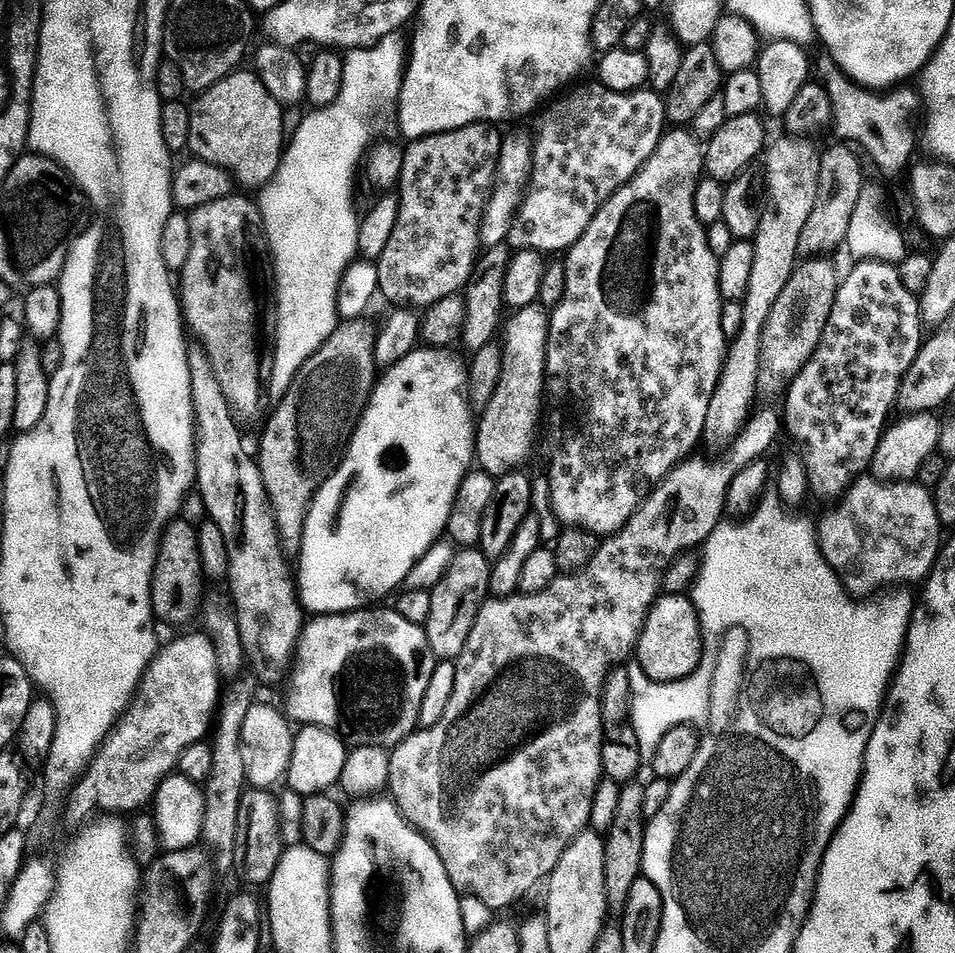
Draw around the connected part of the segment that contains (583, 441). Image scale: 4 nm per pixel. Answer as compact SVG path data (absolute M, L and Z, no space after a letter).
M684 126L665 131L652 157L640 167L634 179L619 188L600 207L588 229L578 238L575 246L567 251L572 256L572 264L563 261L564 293L568 296L568 304L564 304L564 308L556 305L560 309L560 316L554 316L556 328L548 325L548 335L552 338L552 368L546 372L550 388L556 391L558 399L568 403L569 408L568 425L565 426L564 437L560 440L564 448L553 454L552 465L546 471L550 508L556 511L561 525L575 526L584 529L585 532L602 536L616 532L636 512L654 486L659 485L660 481L695 449L692 447L699 442L700 435L708 424L708 415L712 412L712 399L717 399L721 376L725 369L725 357L730 351L730 340L724 336L722 330L725 301L721 299L719 292L720 262L717 253L712 253L712 248L708 245L708 236L704 233L707 232L705 225L701 224L694 210L696 185L700 183L703 172L704 148L701 141Z

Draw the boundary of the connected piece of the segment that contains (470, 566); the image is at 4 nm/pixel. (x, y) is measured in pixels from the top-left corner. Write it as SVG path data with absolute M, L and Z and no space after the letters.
M479 547L460 548L457 556L448 564L444 577L430 588L429 606L431 612L424 625L432 655L439 661L453 661L460 656L468 641L470 630L480 611L480 605L489 595L488 584L493 583L493 565Z

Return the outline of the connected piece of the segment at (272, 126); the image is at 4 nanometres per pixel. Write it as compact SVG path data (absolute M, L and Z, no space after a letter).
M244 71L231 72L213 88L199 93L200 101L188 116L188 148L195 159L223 169L235 183L237 180L244 188L260 190L280 168L286 147L285 109L266 90L255 71Z

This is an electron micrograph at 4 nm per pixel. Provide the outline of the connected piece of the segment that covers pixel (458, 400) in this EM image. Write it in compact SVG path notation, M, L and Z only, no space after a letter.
M421 347L375 381L368 409L360 425L359 420L355 425L342 459L312 497L304 519L304 538L298 544L298 600L309 613L334 616L375 605L375 600L390 595L411 574L412 567L427 554L432 539L447 529L460 484L474 464L474 424L468 421L466 368L450 353Z

